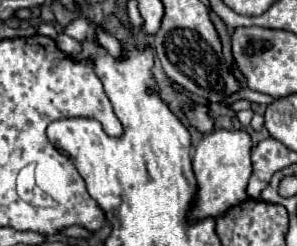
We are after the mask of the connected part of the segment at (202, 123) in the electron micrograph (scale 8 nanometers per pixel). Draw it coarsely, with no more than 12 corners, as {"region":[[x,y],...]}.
{"region":[[205,107],[189,111],[189,121],[201,133],[213,129]]}

